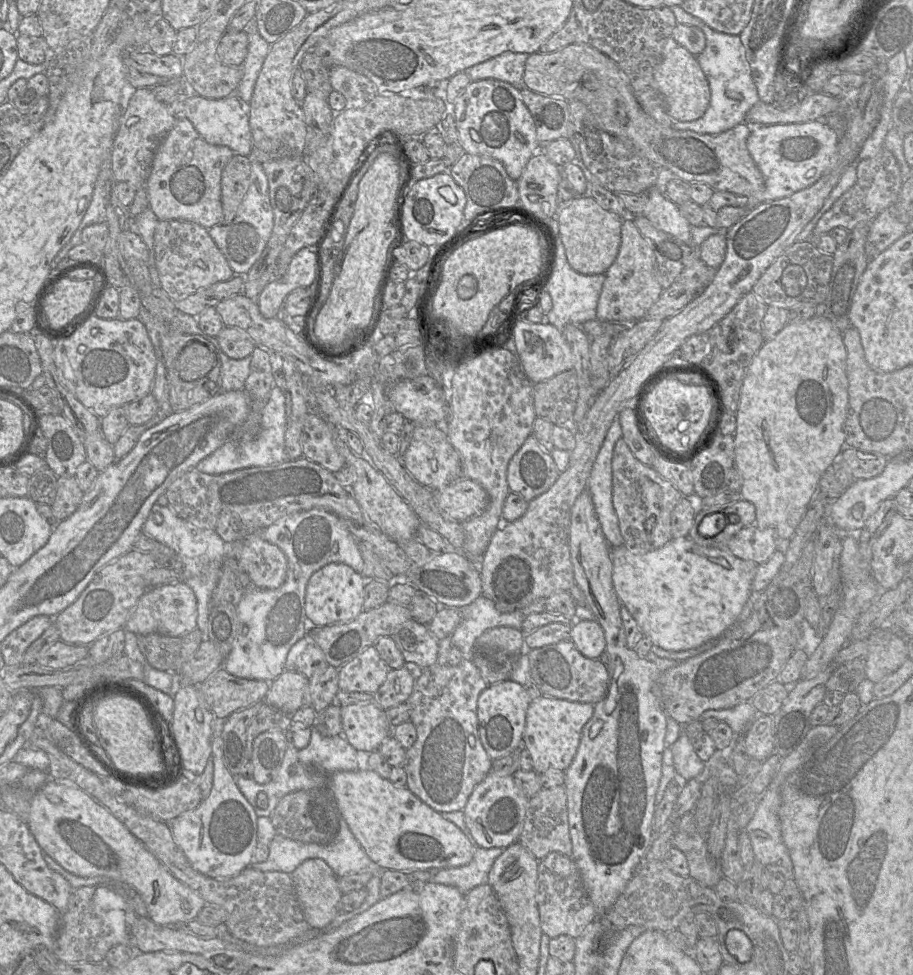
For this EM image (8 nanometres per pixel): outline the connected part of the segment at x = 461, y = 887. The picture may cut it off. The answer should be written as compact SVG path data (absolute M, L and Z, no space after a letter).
M475 847L471 862L465 866L439 869L431 878L438 884L453 886L463 895L477 886L488 883L488 875L494 861L506 848Z

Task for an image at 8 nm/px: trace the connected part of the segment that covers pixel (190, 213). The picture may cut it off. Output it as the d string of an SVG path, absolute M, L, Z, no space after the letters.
M185 117L177 118L173 128L162 139L154 157L152 169L146 183L149 207L159 221L183 220L196 223L206 229L222 224L222 172L233 158L234 152L226 146L206 142Z

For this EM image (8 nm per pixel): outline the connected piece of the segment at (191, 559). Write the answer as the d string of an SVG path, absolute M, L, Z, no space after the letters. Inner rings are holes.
M157 502L153 505L149 517L142 527L142 533L172 549L183 563L183 582L193 590L197 600L197 629L201 631L203 640L207 639L211 597L220 576L227 544L215 530L197 527L178 517L169 506L161 506ZM155 513L160 513L163 517L160 525L154 521Z

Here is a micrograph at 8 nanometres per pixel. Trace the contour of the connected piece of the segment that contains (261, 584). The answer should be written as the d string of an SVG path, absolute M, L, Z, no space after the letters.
M249 534L239 555L239 566L248 575L251 585L260 589L277 589L286 579L287 558L276 545L262 539L258 534Z

